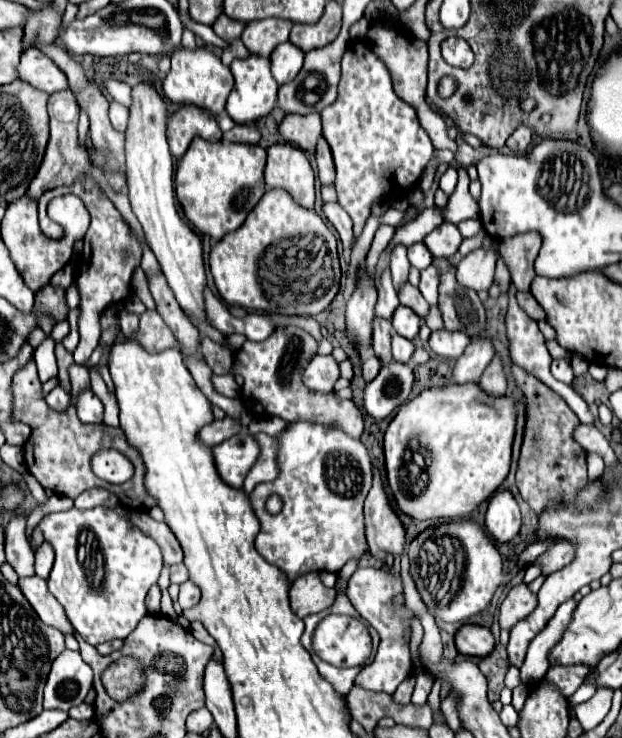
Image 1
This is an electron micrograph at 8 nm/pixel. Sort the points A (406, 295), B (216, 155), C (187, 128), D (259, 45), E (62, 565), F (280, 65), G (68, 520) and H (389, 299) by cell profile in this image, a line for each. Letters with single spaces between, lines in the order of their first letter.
A
B
C
D
E G
F
H

